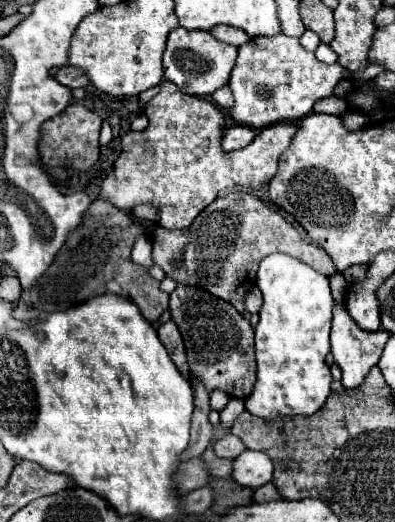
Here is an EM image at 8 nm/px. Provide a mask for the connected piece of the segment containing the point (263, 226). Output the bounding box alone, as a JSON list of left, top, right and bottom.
[153,191,335,315]

